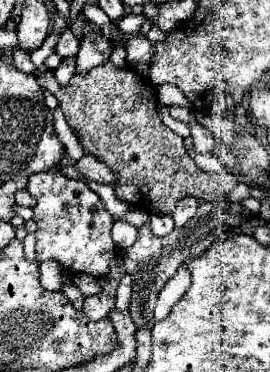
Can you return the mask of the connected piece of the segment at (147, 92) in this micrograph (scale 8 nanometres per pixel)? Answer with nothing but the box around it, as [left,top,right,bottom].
[37,60,237,216]

